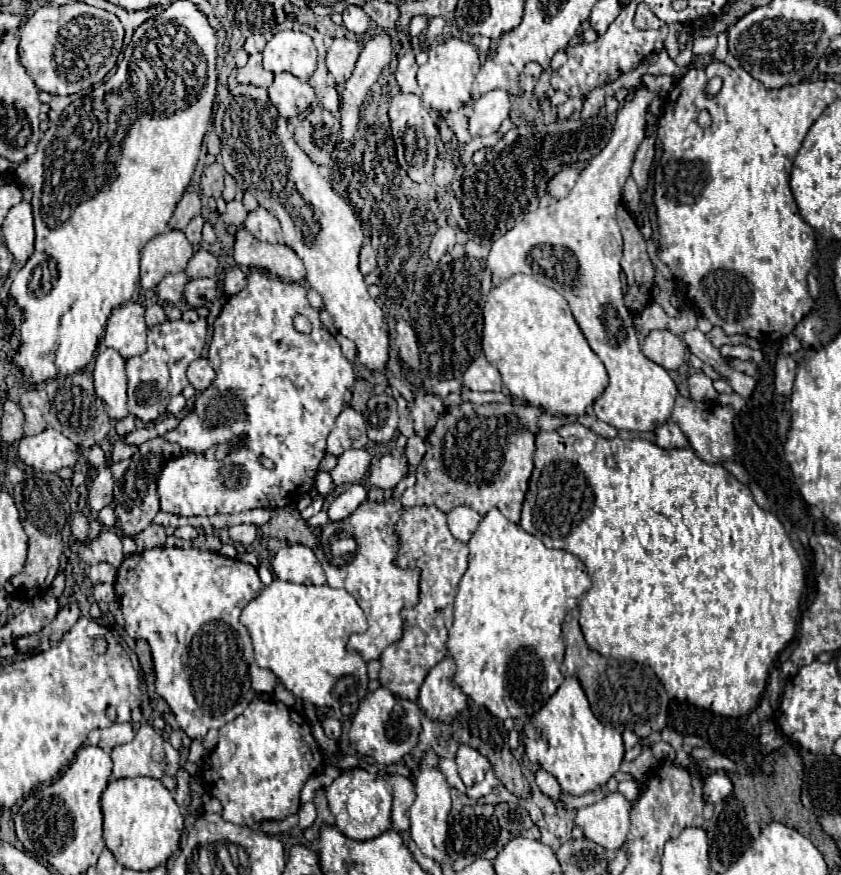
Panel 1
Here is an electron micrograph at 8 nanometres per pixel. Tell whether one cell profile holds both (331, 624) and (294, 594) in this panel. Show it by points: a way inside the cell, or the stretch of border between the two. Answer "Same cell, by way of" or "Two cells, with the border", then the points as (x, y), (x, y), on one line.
Same cell, by way of (326, 626), (303, 620), (304, 598)

